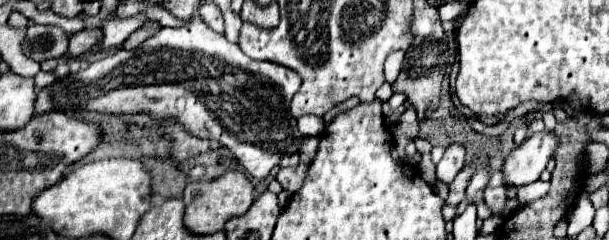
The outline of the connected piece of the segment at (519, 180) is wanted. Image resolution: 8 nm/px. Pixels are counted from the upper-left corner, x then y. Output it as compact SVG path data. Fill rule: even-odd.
M537 132L523 140L523 144L515 146L503 164L505 184L507 186L523 186L539 180L541 172L547 168L547 162L553 158L559 146L559 138L555 132Z

